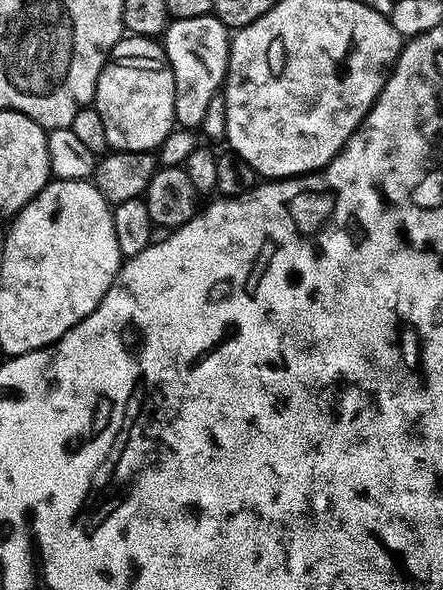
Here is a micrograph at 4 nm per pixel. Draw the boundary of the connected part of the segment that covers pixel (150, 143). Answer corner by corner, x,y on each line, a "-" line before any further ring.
131,35
120,39
119,44
111,50
111,57
101,69
99,80
97,81
97,89
95,90
95,102
93,104
95,111
101,113
101,122
105,124
105,137
107,145
111,151
146,151
154,152
161,145
161,141
165,141
165,137
169,137
171,131
176,130
175,114
173,113
173,93
175,86
173,85
173,69
169,65
166,53
163,52
162,46
157,45
156,40
151,37
141,35

